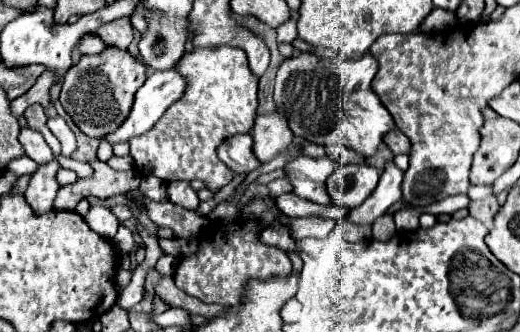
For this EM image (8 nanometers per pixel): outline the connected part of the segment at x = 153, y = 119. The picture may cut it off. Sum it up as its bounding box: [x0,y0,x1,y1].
[103,69,183,145]

